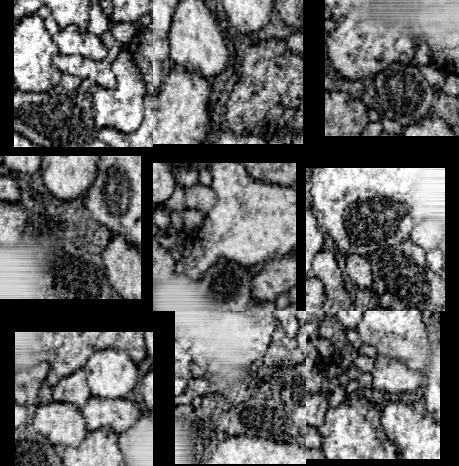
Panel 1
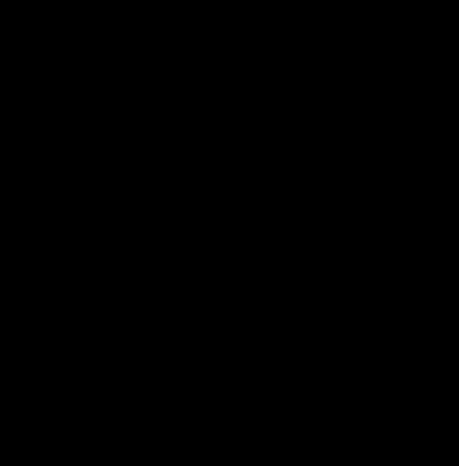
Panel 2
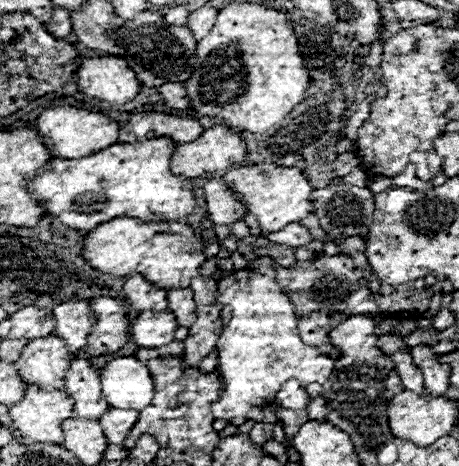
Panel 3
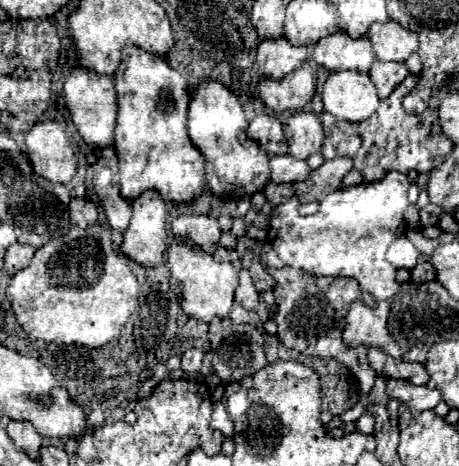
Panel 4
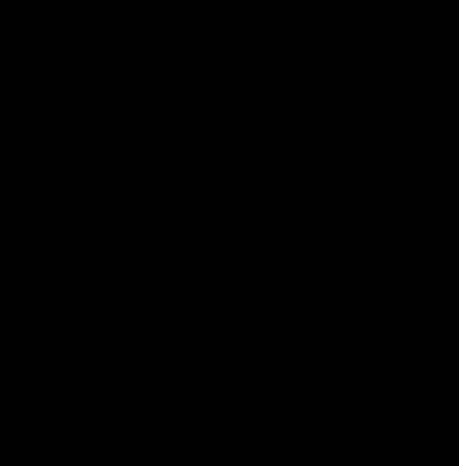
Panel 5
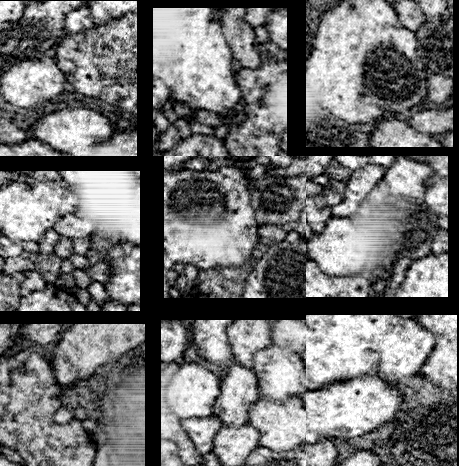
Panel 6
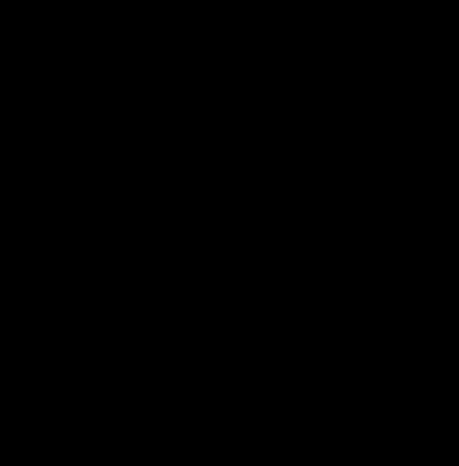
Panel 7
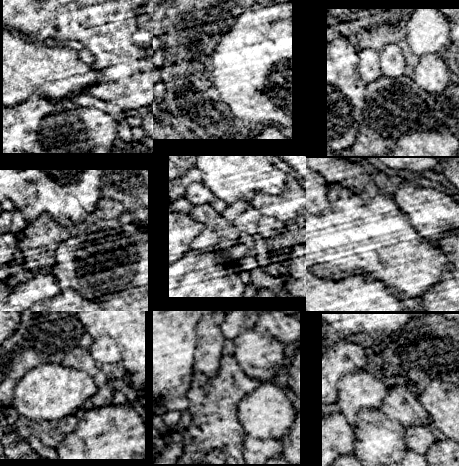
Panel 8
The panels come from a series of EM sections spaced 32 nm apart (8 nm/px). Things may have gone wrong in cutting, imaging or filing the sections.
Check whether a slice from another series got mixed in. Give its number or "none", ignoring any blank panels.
none

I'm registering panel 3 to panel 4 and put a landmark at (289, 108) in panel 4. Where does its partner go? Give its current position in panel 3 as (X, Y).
(122, 321)

